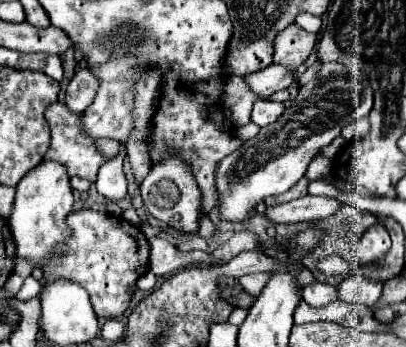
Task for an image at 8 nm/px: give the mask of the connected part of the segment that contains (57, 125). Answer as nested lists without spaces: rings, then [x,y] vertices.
[[[61,101],[53,103],[45,113],[49,125],[51,125],[51,145],[45,153],[45,159],[57,161],[67,169],[69,177],[83,177],[89,181],[95,181],[97,169],[105,163],[105,157],[95,149],[95,141],[79,131],[79,115],[71,113]]]

